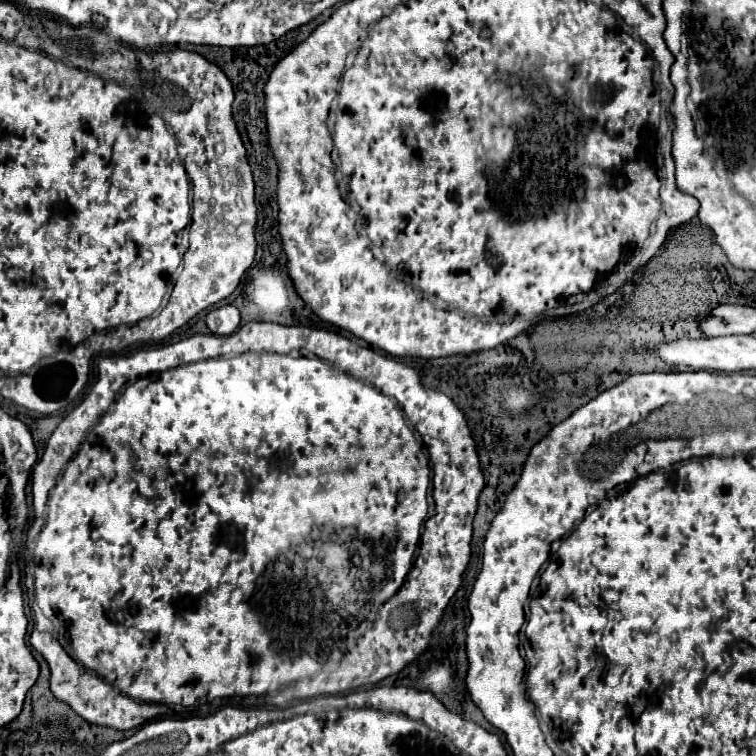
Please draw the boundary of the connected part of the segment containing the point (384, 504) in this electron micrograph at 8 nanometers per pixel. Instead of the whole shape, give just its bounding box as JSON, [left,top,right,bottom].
[23,321,485,731]

